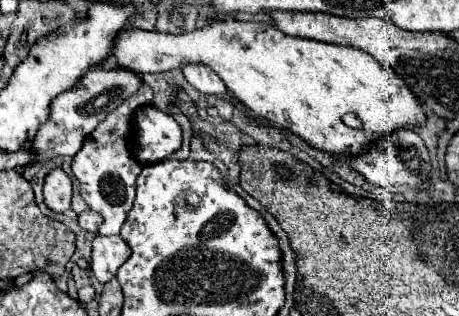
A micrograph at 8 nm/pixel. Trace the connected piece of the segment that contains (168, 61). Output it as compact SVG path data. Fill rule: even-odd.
M226 18L184 34L128 28L118 38L116 50L102 64L104 70L124 66L146 74L182 70L188 64L208 66L250 112L294 132L314 148L338 156L360 154L376 138L374 134L388 136L398 128L414 128L426 118L404 80L380 66L366 52L350 46L292 38L274 24ZM346 114L354 114L362 122L360 128L346 126L342 120Z

